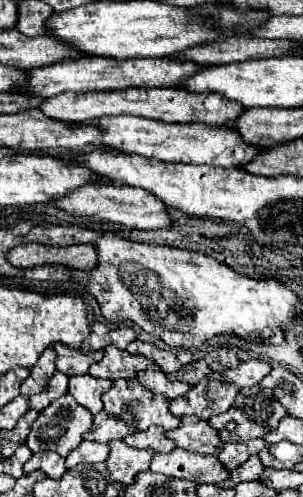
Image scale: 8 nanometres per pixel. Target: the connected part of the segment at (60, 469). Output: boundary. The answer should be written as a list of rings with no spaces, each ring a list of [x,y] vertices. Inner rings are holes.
[[[39,452],[33,454],[33,458],[23,466],[23,472],[29,474],[33,470],[43,470],[49,478],[61,480],[61,476],[65,474],[65,458],[57,456],[57,452]]]

